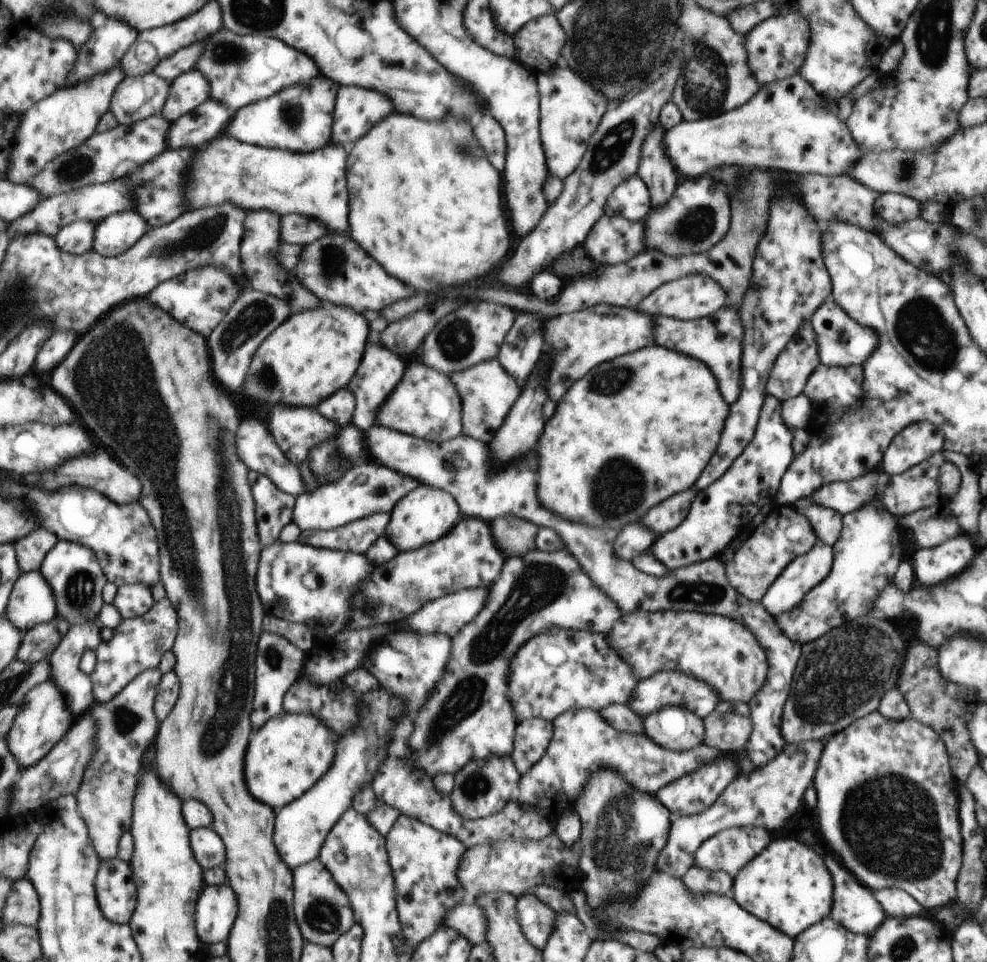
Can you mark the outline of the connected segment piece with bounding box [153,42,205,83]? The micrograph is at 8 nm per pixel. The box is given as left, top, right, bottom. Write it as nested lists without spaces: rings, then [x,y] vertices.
[[[204,42],[181,48],[171,57],[160,61],[154,68],[153,72],[170,83],[181,74],[195,68],[198,57],[201,57]]]

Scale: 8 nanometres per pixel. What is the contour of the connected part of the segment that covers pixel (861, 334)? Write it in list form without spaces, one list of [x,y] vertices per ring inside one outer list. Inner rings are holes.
[[[830,298],[814,312],[810,322],[817,336],[821,363],[829,367],[862,366],[879,343],[879,334],[873,328],[854,322],[846,311]]]

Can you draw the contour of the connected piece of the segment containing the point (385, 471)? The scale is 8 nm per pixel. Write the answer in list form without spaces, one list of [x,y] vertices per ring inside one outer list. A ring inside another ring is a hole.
[[[370,460],[364,465],[352,466],[333,483],[319,485],[314,492],[295,497],[293,521],[301,531],[329,531],[376,513],[391,513],[396,503],[419,484],[422,483],[414,478]]]

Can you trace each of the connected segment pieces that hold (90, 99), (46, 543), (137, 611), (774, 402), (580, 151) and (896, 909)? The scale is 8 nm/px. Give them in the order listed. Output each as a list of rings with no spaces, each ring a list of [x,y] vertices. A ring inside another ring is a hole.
[[[115,64],[109,70],[91,76],[88,80],[54,91],[52,95],[24,112],[12,142],[6,180],[18,185],[30,184],[34,175],[46,168],[58,155],[86,143],[90,136],[98,131],[102,116],[109,110],[113,95],[125,78],[121,64]]]
[[[44,527],[17,540],[13,545],[21,574],[40,570],[45,556],[53,550],[58,541],[57,535],[48,532]]]
[[[126,582],[118,585],[112,604],[118,609],[122,619],[131,619],[152,610],[154,603],[151,588],[141,583]]]
[[[766,395],[754,436],[744,452],[733,460],[730,468],[718,480],[698,492],[690,505],[688,516],[679,527],[658,536],[654,541],[649,552],[668,570],[720,557],[736,538],[753,527],[752,520],[758,512],[777,506],[781,478],[795,457],[793,433],[783,423],[780,409],[781,400]]]
[[[562,62],[554,67],[554,72],[536,74],[539,92],[539,133],[546,157],[550,177],[559,178],[562,182],[576,170],[586,152],[590,137],[596,132],[601,118],[610,106],[606,97],[599,93],[590,83],[582,80],[570,67]]]
[[[899,888],[882,889],[874,892],[887,917],[908,918],[919,916],[923,907],[906,891]]]

